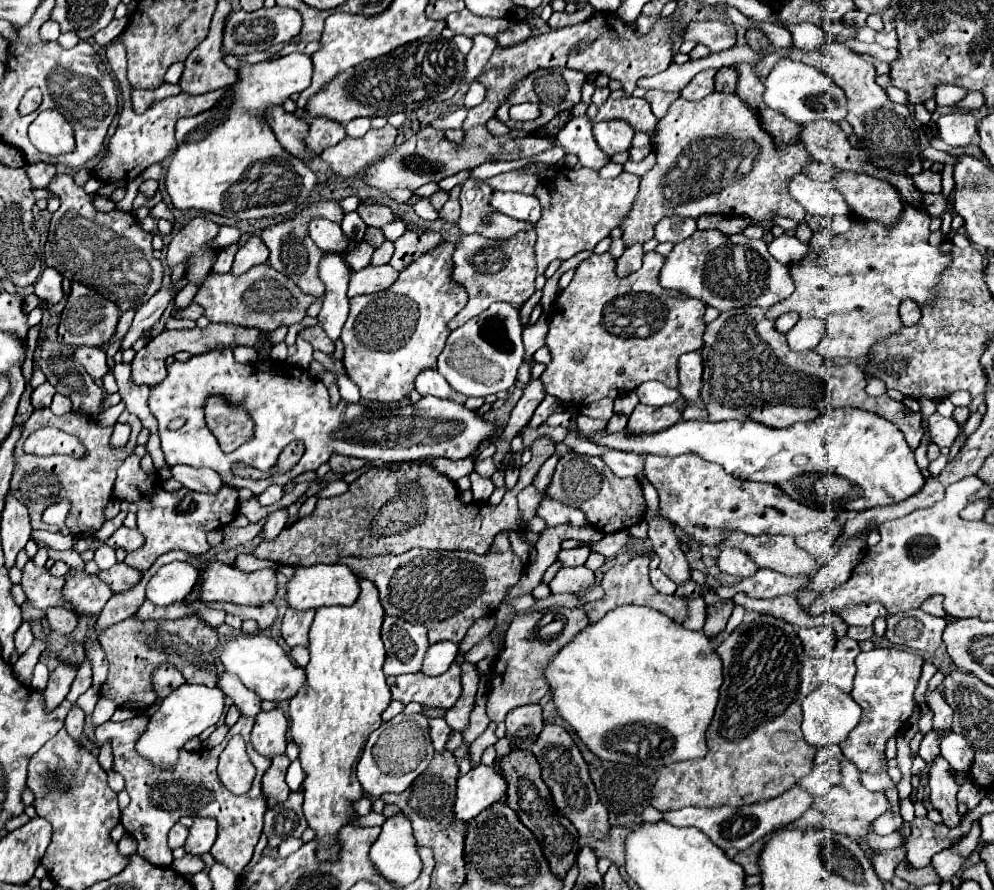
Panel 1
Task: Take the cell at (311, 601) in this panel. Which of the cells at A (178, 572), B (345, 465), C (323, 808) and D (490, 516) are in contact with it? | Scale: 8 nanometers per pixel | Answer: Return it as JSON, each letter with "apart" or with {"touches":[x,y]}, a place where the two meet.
{"A":"apart","B":"apart","C":{"touches":[344,605]},"D":{"touches":[316,563]}}

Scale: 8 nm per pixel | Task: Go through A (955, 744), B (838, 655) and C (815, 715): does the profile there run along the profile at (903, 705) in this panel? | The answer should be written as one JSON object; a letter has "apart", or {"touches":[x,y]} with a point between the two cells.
{"A":"apart","B":{"touches":[855,672]},"C":{"touches":[859,718]}}

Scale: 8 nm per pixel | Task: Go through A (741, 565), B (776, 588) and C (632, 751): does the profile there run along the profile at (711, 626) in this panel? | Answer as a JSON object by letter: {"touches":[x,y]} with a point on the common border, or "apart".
{"A":"apart","B":{"touches":[719,596]},"C":{"touches":[706,635]}}

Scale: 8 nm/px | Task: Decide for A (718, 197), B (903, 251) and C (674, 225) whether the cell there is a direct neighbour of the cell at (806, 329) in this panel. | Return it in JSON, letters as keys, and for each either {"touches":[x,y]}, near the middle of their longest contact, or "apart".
{"A":"apart","B":{"touches":[824,326]},"C":"apart"}

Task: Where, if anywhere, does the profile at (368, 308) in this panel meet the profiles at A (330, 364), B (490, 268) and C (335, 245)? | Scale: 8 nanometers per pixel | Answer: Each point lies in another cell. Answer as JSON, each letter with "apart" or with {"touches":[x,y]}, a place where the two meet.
{"A":{"touches":[344,366]},"B":{"touches":[461,285]},"C":"apart"}

